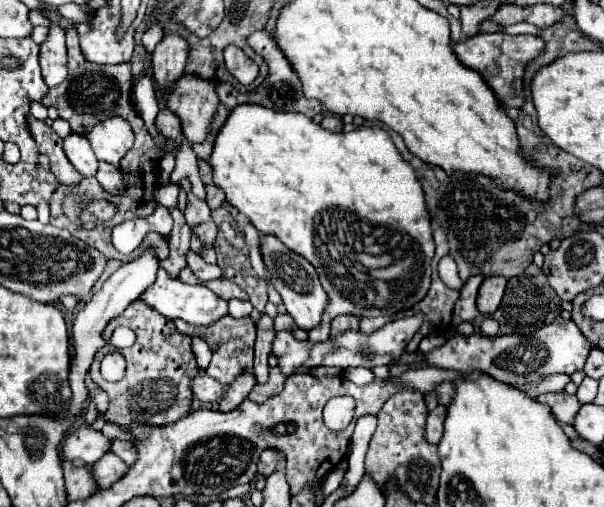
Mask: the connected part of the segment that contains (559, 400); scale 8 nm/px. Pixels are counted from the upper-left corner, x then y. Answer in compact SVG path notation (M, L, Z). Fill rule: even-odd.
M567 392L541 394L537 400L543 402L543 404L547 404L551 408L551 412L555 414L555 418L559 422L565 422L565 424L573 424L575 414L581 408L581 402L577 400L577 396L569 396Z

